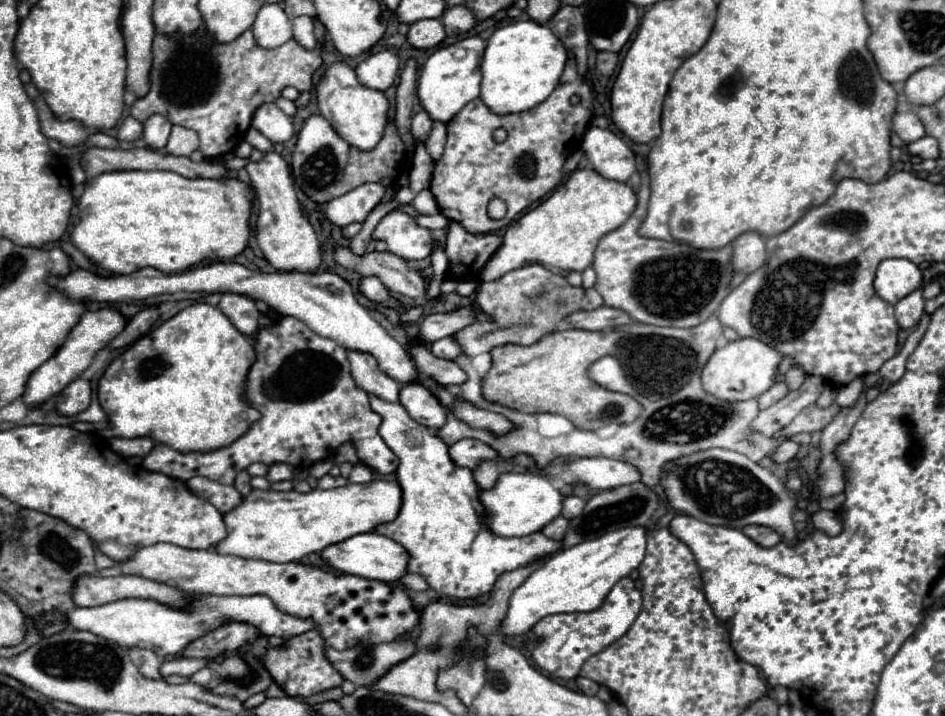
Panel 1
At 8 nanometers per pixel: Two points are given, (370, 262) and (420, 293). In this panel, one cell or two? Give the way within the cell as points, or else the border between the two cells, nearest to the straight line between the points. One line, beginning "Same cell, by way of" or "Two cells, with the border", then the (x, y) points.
Same cell, by way of (417, 292)

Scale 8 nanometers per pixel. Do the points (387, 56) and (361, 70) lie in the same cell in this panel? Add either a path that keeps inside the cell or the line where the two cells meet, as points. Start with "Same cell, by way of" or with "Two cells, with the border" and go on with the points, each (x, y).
Same cell, by way of (364, 70)

